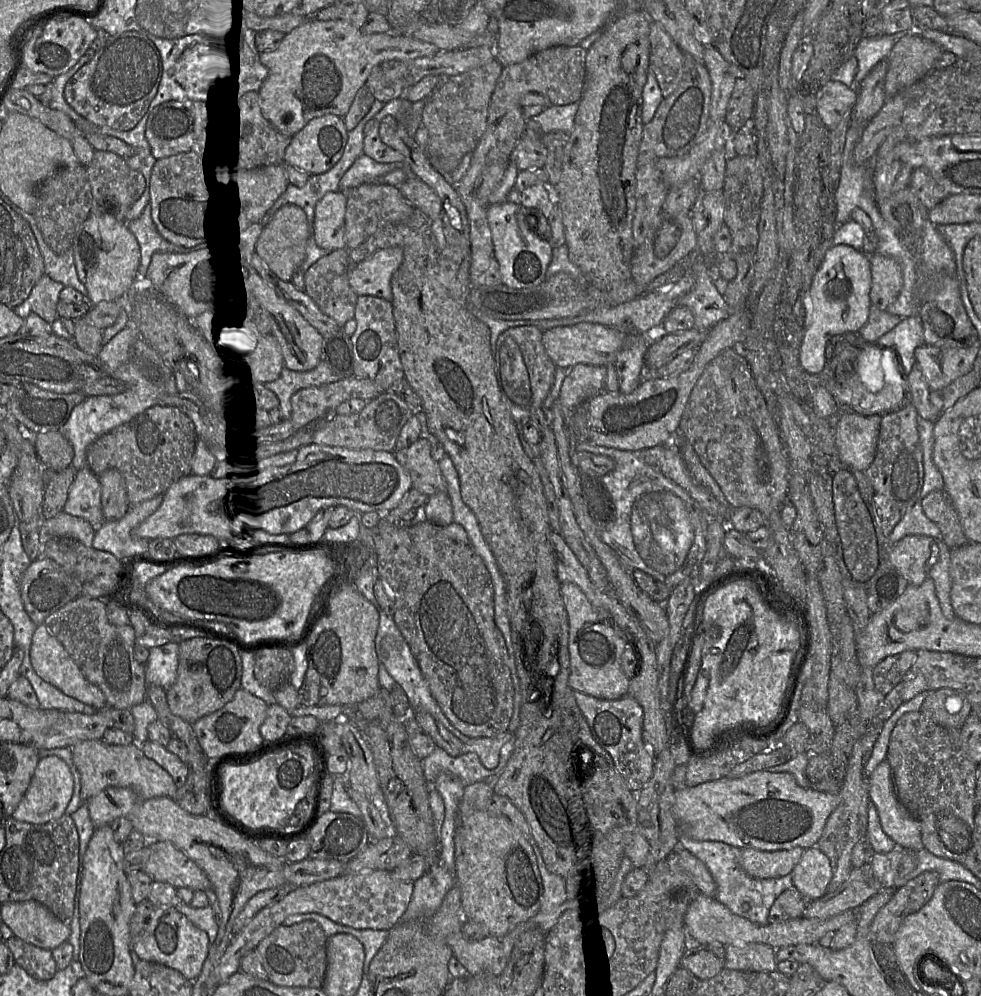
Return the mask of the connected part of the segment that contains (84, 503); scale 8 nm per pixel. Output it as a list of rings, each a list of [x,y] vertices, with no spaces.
[[[89,467],[76,472],[63,511],[88,521],[95,531],[105,522],[101,506],[99,478]]]

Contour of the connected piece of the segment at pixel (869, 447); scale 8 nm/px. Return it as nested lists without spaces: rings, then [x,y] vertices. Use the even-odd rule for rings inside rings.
[[[881,415],[842,416],[837,425],[836,445],[841,458],[860,471],[872,464],[877,447]]]

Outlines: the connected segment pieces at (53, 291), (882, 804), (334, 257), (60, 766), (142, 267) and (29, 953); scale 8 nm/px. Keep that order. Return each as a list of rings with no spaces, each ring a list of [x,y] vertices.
[[[44,274],[32,288],[28,298],[14,308],[15,313],[22,319],[35,313],[52,324],[59,318],[56,307],[60,300],[60,292],[64,287],[62,283],[56,282]]]
[[[882,761],[868,778],[870,804],[877,809],[880,824],[896,847],[919,851],[924,849],[917,820],[899,802],[891,776],[891,766]]]
[[[346,248],[332,251],[314,262],[304,273],[304,291],[315,302],[321,312],[333,319],[340,328],[354,318],[358,296],[349,285],[347,272],[349,256]]]
[[[58,756],[41,758],[34,775],[12,818],[32,824],[43,824],[65,815],[65,809],[73,795],[73,776],[67,764]]]
[[[150,202],[145,206],[141,215],[131,221],[126,222],[128,229],[135,236],[140,247],[140,263],[137,270],[137,280],[134,289],[146,285],[146,275],[151,263],[153,254],[182,253],[190,254],[188,248],[180,247],[169,243],[157,231],[151,217]]]
[[[15,935],[6,941],[15,963],[37,980],[51,980],[58,968],[52,950],[42,949],[23,941]]]

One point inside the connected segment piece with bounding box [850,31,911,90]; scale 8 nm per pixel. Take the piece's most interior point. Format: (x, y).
(869, 51)

